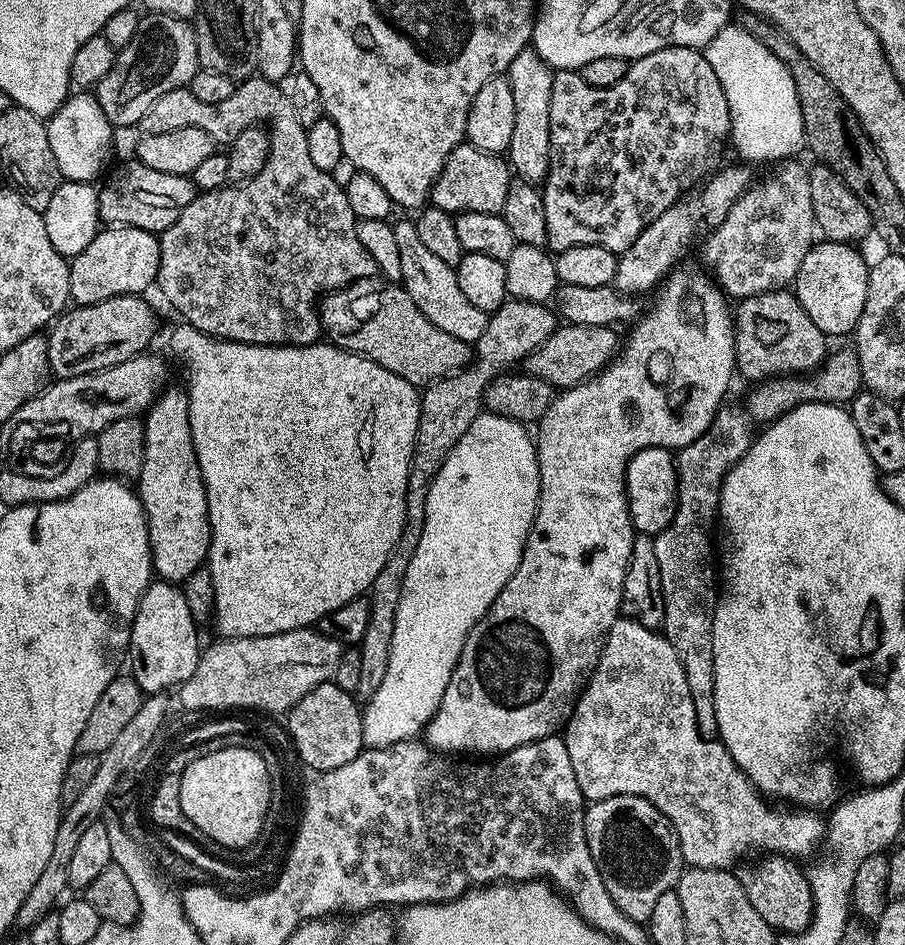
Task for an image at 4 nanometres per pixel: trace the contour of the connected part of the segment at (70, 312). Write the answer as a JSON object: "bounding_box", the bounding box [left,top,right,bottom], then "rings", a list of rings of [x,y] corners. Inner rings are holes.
{"bounding_box":[48,295,156,380],"rings":[[[143,295],[115,296],[102,302],[72,306],[56,317],[48,337],[48,366],[53,377],[69,380],[101,372],[141,355],[156,332],[156,316]]]}

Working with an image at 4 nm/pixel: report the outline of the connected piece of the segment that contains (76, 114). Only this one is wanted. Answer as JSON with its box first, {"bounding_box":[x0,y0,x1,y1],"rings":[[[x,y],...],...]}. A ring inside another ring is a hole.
{"bounding_box":[47,90,114,181],"rings":[[[80,90],[69,95],[64,104],[54,115],[47,117],[50,150],[54,150],[54,162],[58,162],[58,170],[65,181],[95,181],[95,176],[108,164],[112,156],[112,132],[114,125],[102,114],[102,106],[96,101],[95,95]]]}

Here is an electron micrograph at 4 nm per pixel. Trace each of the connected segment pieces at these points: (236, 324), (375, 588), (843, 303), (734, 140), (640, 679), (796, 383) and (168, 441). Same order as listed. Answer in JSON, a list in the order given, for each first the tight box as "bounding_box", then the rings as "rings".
[{"bounding_box":[138,74,377,344],"rings":[[[259,74],[239,81],[233,87],[230,98],[225,98],[222,102],[201,102],[199,98],[194,98],[191,87],[185,86],[162,94],[162,98],[158,98],[158,102],[154,102],[154,106],[150,106],[150,110],[146,110],[146,114],[140,119],[138,128],[141,133],[147,134],[166,128],[194,126],[206,130],[206,134],[210,134],[210,138],[215,140],[217,145],[227,146],[232,143],[234,138],[238,138],[238,134],[242,134],[242,130],[264,125],[270,129],[270,158],[266,158],[266,166],[262,166],[261,172],[246,184],[225,186],[219,192],[197,194],[190,202],[190,206],[186,206],[186,210],[182,210],[182,214],[178,214],[174,223],[159,233],[160,269],[156,275],[156,284],[158,289],[160,288],[161,294],[184,315],[181,317],[187,323],[194,325],[198,331],[204,332],[208,336],[216,337],[217,340],[237,340],[240,344],[315,344],[322,336],[320,314],[317,311],[318,298],[329,292],[338,292],[347,284],[353,284],[359,280],[371,280],[377,275],[377,270],[374,258],[370,258],[366,246],[362,246],[362,242],[358,242],[358,230],[356,229],[358,217],[352,213],[347,191],[334,182],[329,171],[314,166],[311,157],[309,129],[304,128],[302,122],[298,122],[298,117],[294,115],[294,106],[290,106],[287,91],[277,81],[268,80]]]},{"bounding_box":[354,298,558,703],"rings":[[[509,298],[501,308],[489,315],[486,330],[474,345],[474,359],[469,367],[463,369],[464,380],[456,380],[460,378],[455,375],[445,376],[420,392],[420,417],[408,467],[404,525],[394,550],[386,558],[386,566],[378,570],[378,578],[374,578],[368,596],[370,623],[358,645],[361,653],[361,677],[358,678],[354,693],[357,703],[369,702],[386,676],[390,646],[394,642],[394,618],[398,614],[398,602],[402,598],[402,582],[406,578],[406,566],[410,566],[410,558],[414,558],[414,550],[418,550],[418,542],[422,539],[422,526],[426,526],[426,498],[430,494],[430,485],[438,470],[442,470],[450,450],[454,450],[462,434],[470,430],[474,418],[480,416],[484,391],[489,382],[495,376],[505,375],[509,371],[508,364],[519,365],[524,361],[557,326],[558,317],[547,303],[535,304]]]},{"bounding_box":[794,240,869,336],"rings":[[[836,240],[813,243],[812,248],[802,258],[802,266],[794,281],[794,291],[802,310],[822,330],[825,336],[844,336],[855,329],[862,310],[866,306],[868,293],[869,261],[864,261],[851,244],[840,244]]]},{"bounding_box":[703,26,805,165],"rings":[[[726,26],[706,45],[703,53],[714,74],[718,74],[718,82],[722,82],[726,94],[732,119],[730,144],[741,156],[737,157],[753,165],[764,164],[767,160],[784,162],[795,157],[792,155],[805,147],[804,123],[788,68],[766,50],[761,40],[738,26]]]},{"bounding_box":[562,618,826,869],"rings":[[[618,618],[612,623],[612,629],[604,639],[604,648],[600,652],[600,661],[588,683],[585,684],[583,692],[576,697],[576,707],[573,708],[571,716],[566,721],[566,727],[562,732],[562,739],[566,750],[570,754],[570,766],[574,766],[574,778],[578,778],[578,786],[582,790],[585,801],[595,802],[605,800],[611,796],[637,796],[646,798],[661,812],[670,823],[672,829],[678,834],[678,842],[682,850],[682,858],[688,868],[722,868],[731,869],[731,864],[739,865],[744,855],[751,848],[761,848],[764,854],[775,854],[789,858],[801,858],[808,856],[815,850],[826,836],[826,824],[823,819],[819,820],[817,813],[812,810],[797,810],[792,806],[777,806],[769,802],[750,782],[750,778],[734,762],[734,758],[720,743],[719,739],[706,738],[698,730],[696,715],[694,714],[694,702],[690,702],[690,686],[686,686],[686,674],[674,646],[659,631],[642,626],[638,622],[627,618]]]},{"bounding_box":[746,351,862,426],"rings":[[[833,351],[825,359],[819,368],[811,374],[797,374],[795,376],[777,376],[770,380],[761,380],[755,385],[756,388],[748,396],[746,411],[757,425],[764,426],[781,416],[797,408],[805,402],[823,402],[826,404],[843,405],[851,402],[856,393],[861,391],[862,381],[860,379],[860,363],[855,351],[848,352]]]},{"bounding_box":[138,387,212,582],"rings":[[[172,387],[161,391],[143,417],[146,454],[138,481],[138,495],[148,520],[153,573],[161,580],[183,582],[194,574],[194,570],[205,567],[212,531],[204,479],[190,434],[188,394],[183,387]]]}]

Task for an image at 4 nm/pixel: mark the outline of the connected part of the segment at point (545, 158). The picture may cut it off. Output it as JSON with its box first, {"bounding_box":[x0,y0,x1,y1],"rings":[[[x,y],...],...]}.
{"bounding_box":[506,48,553,185],"rings":[[[523,48],[510,62],[506,78],[514,94],[514,131],[506,159],[515,175],[529,184],[539,185],[548,176],[550,162],[550,94],[552,93],[553,68],[536,53],[535,48]]]}

